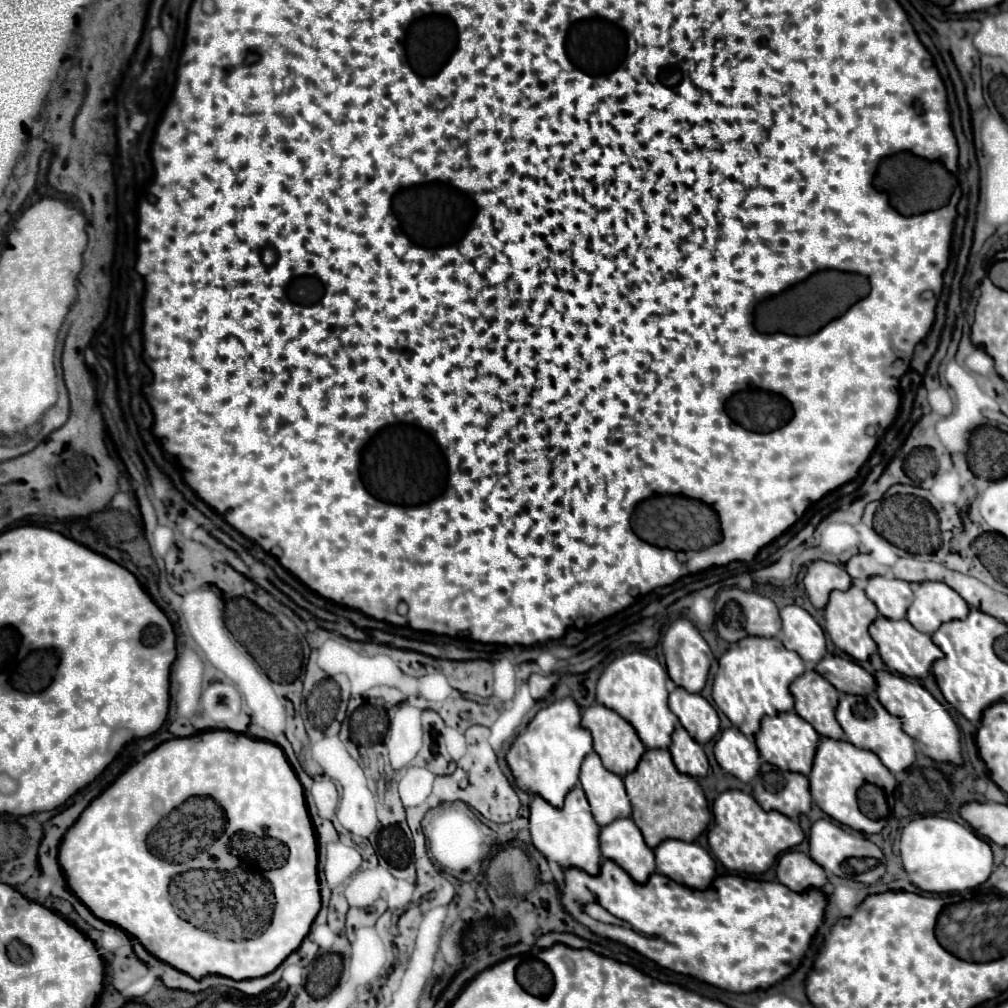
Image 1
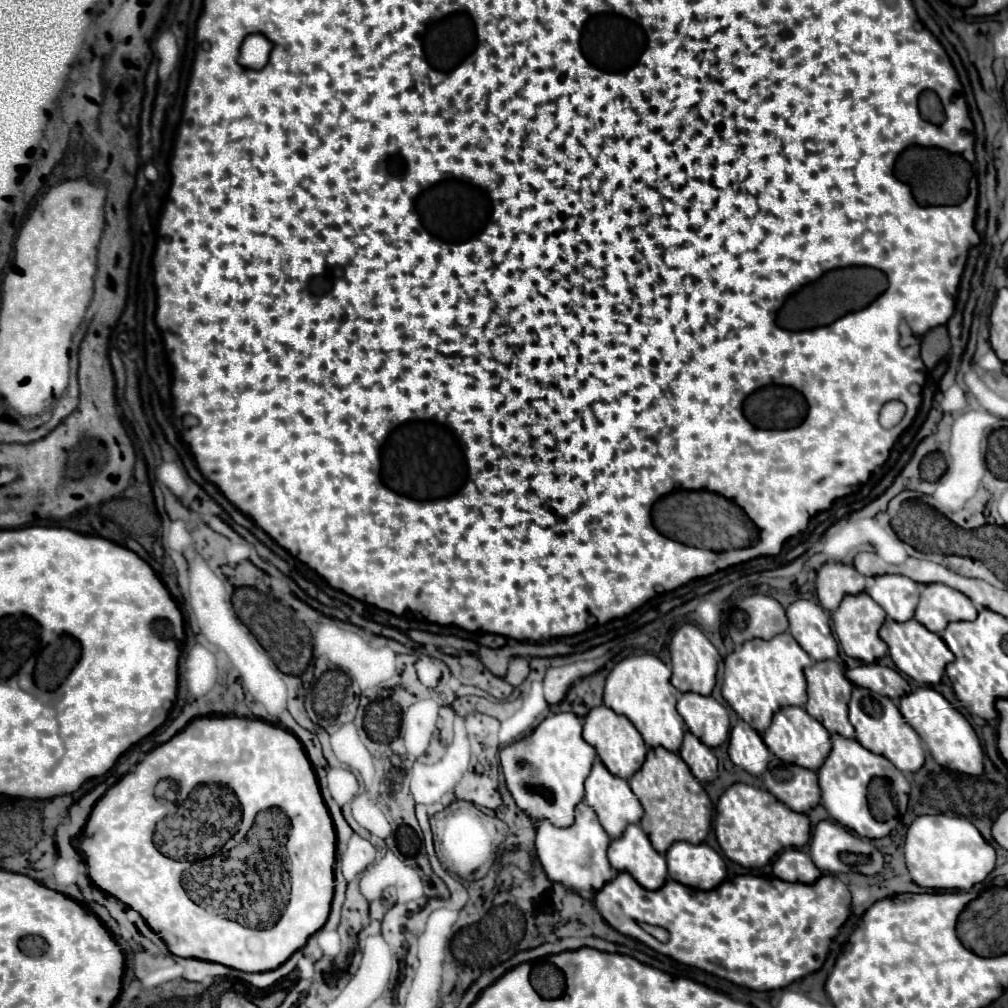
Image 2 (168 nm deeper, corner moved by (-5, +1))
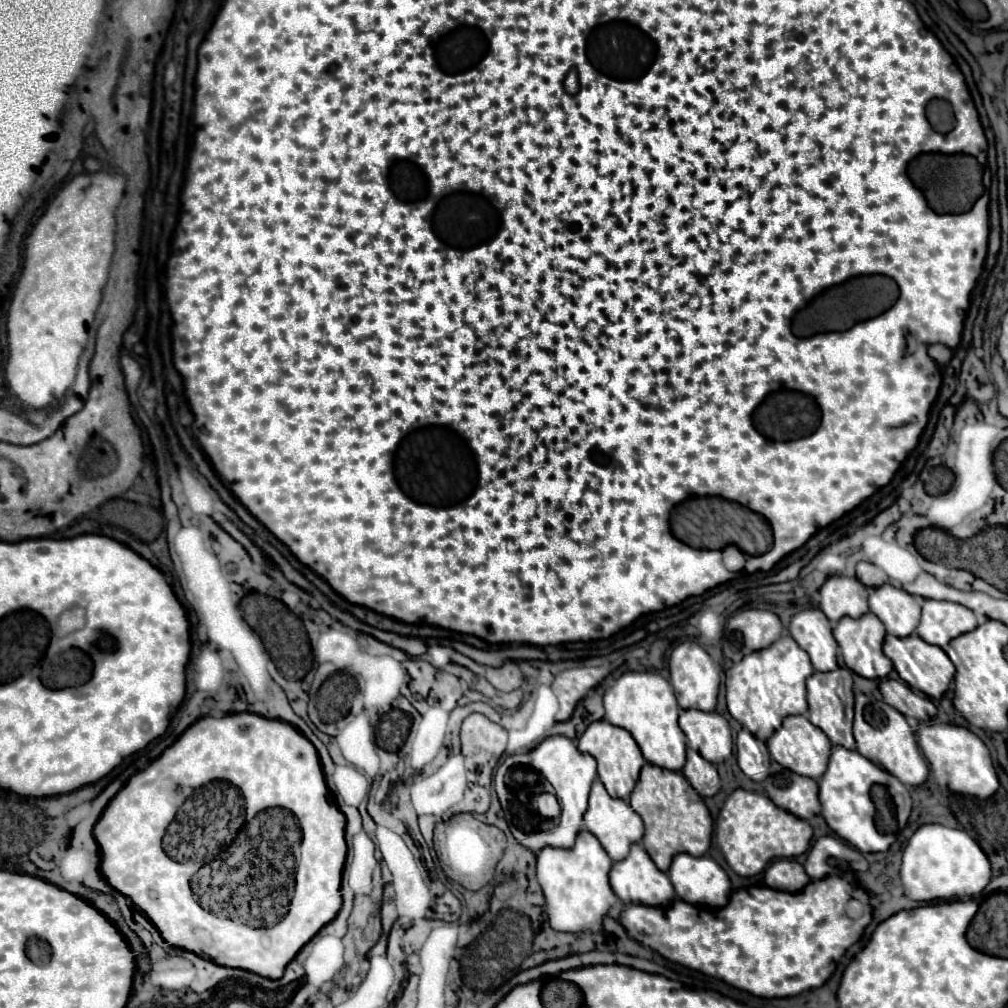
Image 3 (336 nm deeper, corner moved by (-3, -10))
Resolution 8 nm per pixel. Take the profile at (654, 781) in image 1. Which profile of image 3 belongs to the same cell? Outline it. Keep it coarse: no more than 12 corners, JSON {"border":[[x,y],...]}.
{"border":[[646,763],[630,793],[660,871],[704,855],[712,817],[680,771]]}

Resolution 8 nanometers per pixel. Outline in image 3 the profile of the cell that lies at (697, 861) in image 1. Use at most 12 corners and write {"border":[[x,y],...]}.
{"border":[[678,853],[668,877],[676,897],[724,907],[730,879],[710,857]]}

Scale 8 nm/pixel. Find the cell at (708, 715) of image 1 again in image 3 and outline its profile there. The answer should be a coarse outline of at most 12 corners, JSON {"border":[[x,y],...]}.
{"border":[[680,711],[688,745],[710,763],[732,755],[728,721],[716,711]]}

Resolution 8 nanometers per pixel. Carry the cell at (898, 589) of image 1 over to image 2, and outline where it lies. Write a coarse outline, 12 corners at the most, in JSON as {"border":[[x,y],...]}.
{"border":[[900,574],[874,576],[866,588],[896,622],[918,606],[918,584]]}

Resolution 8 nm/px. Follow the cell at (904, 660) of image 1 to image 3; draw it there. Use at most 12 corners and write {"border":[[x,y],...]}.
{"border":[[886,635],[884,655],[902,681],[936,701],[954,663],[940,647]]}

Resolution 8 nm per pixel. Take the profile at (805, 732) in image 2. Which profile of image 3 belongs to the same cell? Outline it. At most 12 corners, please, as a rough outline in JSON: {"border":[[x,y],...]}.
{"border":[[804,715],[766,741],[776,763],[820,779],[830,741]]}

